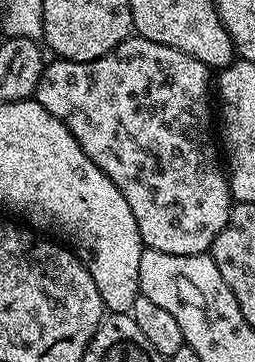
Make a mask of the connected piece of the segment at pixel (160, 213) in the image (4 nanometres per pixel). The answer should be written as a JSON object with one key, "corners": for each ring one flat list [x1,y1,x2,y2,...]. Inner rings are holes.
{"corners":[[132,36,117,44,113,52,101,56,97,60,88,62,68,62,66,60,51,60,44,65,43,75,37,84,33,98,45,108,45,112,61,120,71,132,81,148,107,176,117,184,117,188,129,200,129,208,133,208,133,220,137,220,137,228,141,232,144,247,157,252,169,252,173,256,193,256,206,254,210,251,213,240,225,228,231,215,233,199,231,185,227,183,224,163,221,161,220,151,217,149,217,138,211,135,211,106,207,103,207,74,209,68,193,56,181,52,177,48,169,48,165,44,157,44,148,38]]}

